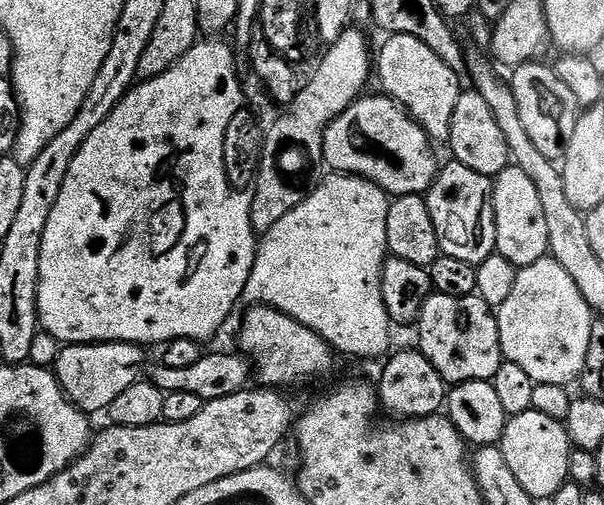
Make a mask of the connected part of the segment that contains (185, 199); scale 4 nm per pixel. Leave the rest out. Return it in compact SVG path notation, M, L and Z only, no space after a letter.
M211 36L206 40L196 42L193 48L189 48L189 52L185 52L185 56L181 56L181 60L177 60L177 64L173 64L173 68L169 68L169 72L161 72L161 76L140 81L132 86L124 98L121 99L120 103L117 104L112 114L102 121L97 128L94 128L93 132L89 133L88 139L81 144L80 150L74 156L72 163L69 164L69 172L65 175L65 182L61 187L57 204L53 206L49 214L49 220L45 223L45 232L41 238L39 287L36 290L36 308L39 313L39 326L42 333L53 336L61 344L128 342L134 346L144 348L152 348L151 346L159 348L166 343L173 340L181 340L182 338L193 340L200 344L207 344L207 341L226 324L227 317L235 310L235 305L240 305L243 293L245 292L245 284L249 284L249 276L253 272L257 249L257 235L251 223L251 209L247 207L247 198L239 198L239 194L231 194L231 190L227 190L227 182L223 182L223 162L219 162L219 146L223 146L223 126L227 126L227 118L231 118L231 114L244 109L245 106L245 102L243 102L243 86L239 83L239 70L235 67L235 54L231 51L229 43L219 41L223 40Z

